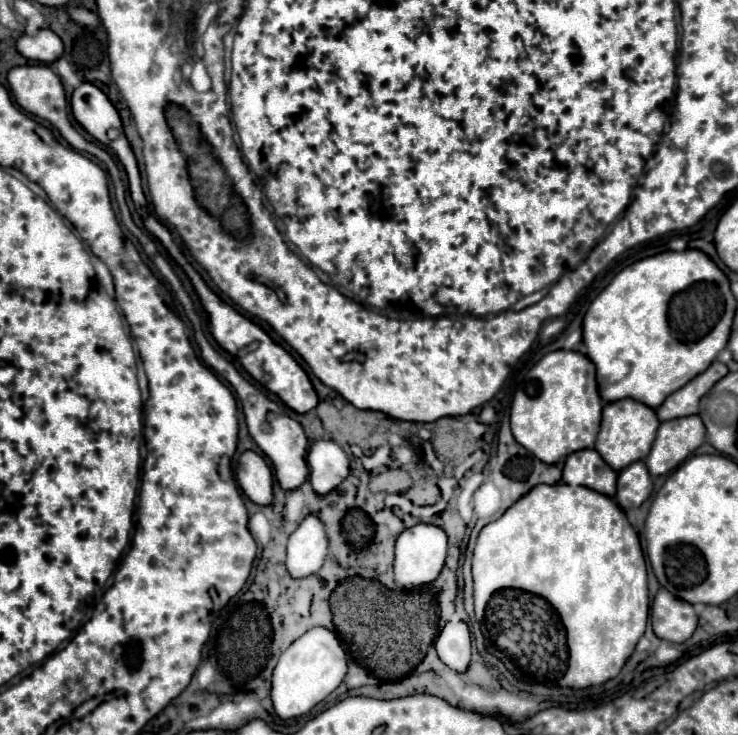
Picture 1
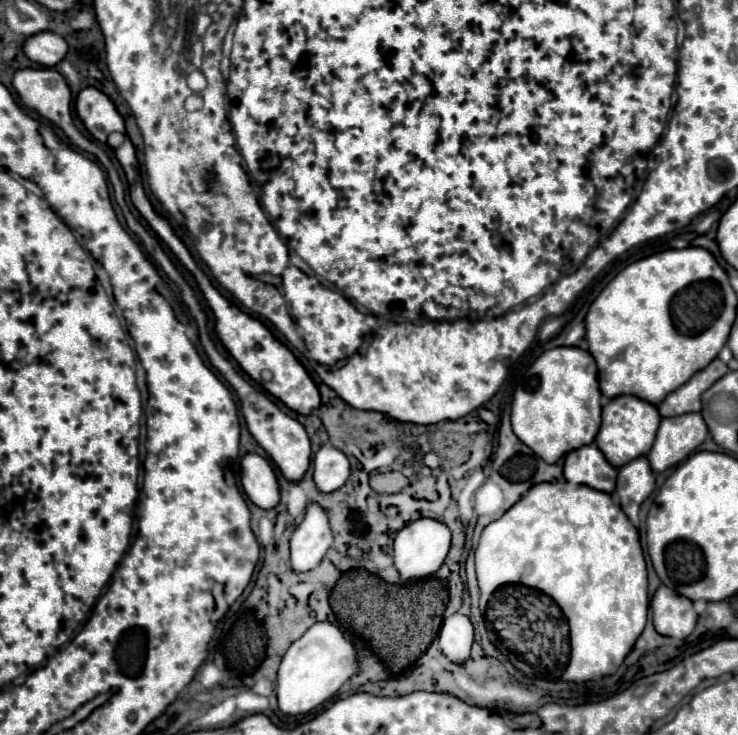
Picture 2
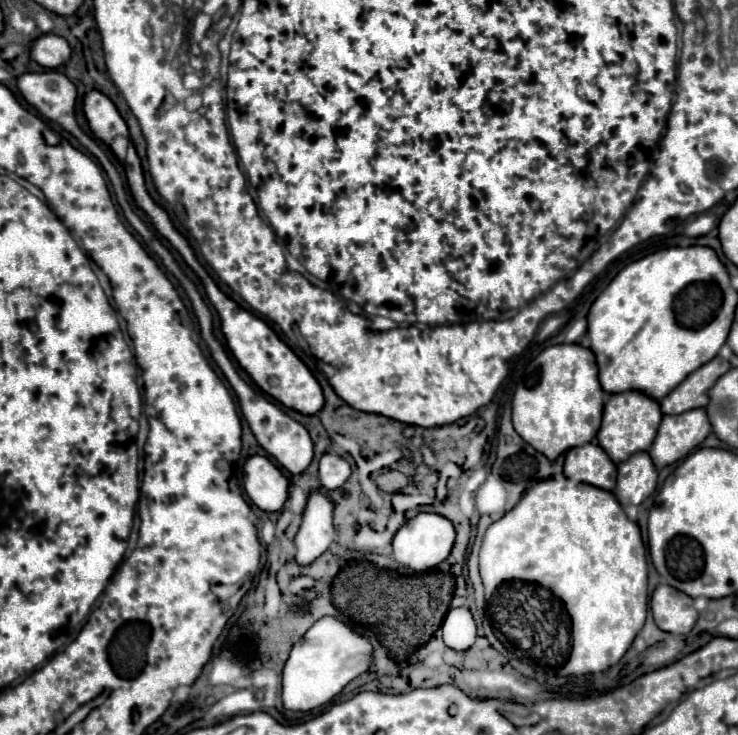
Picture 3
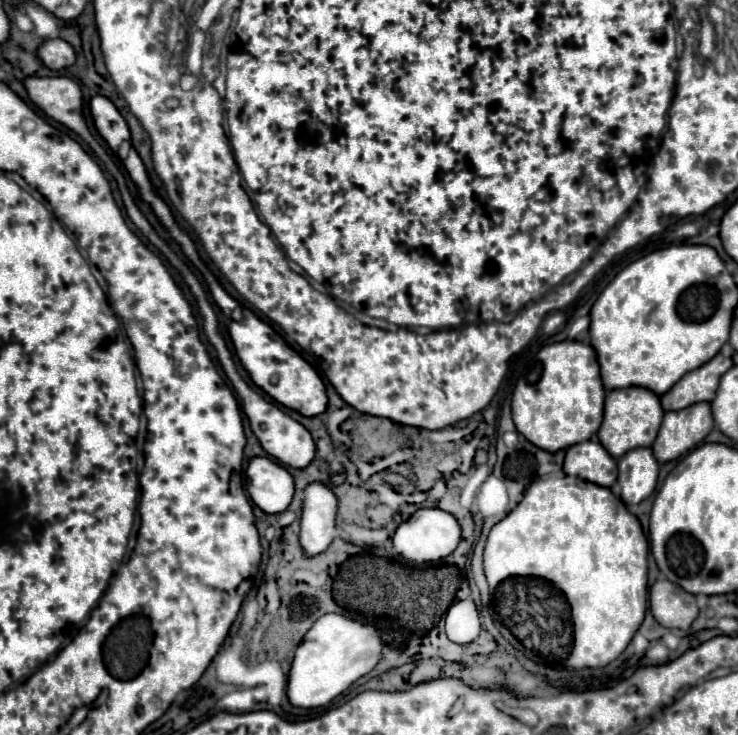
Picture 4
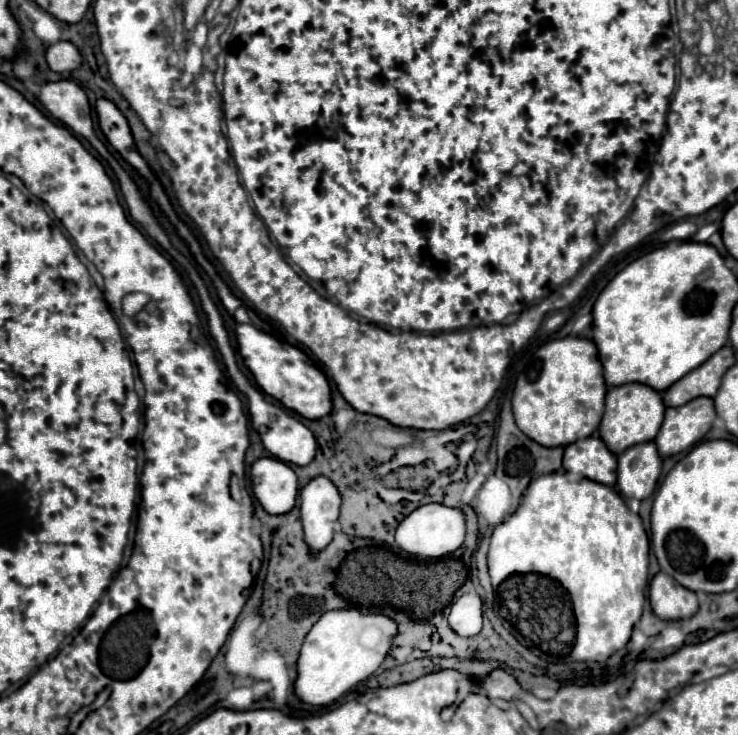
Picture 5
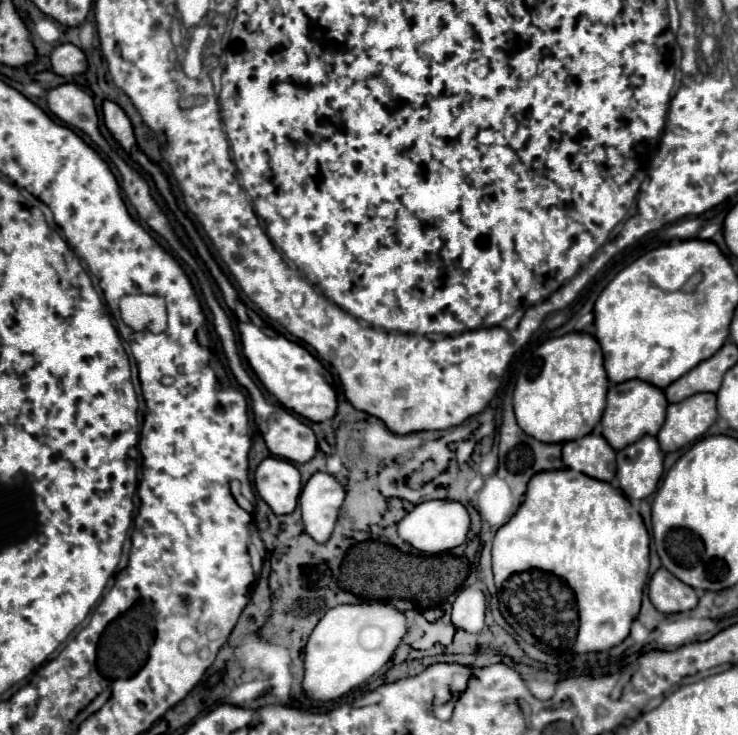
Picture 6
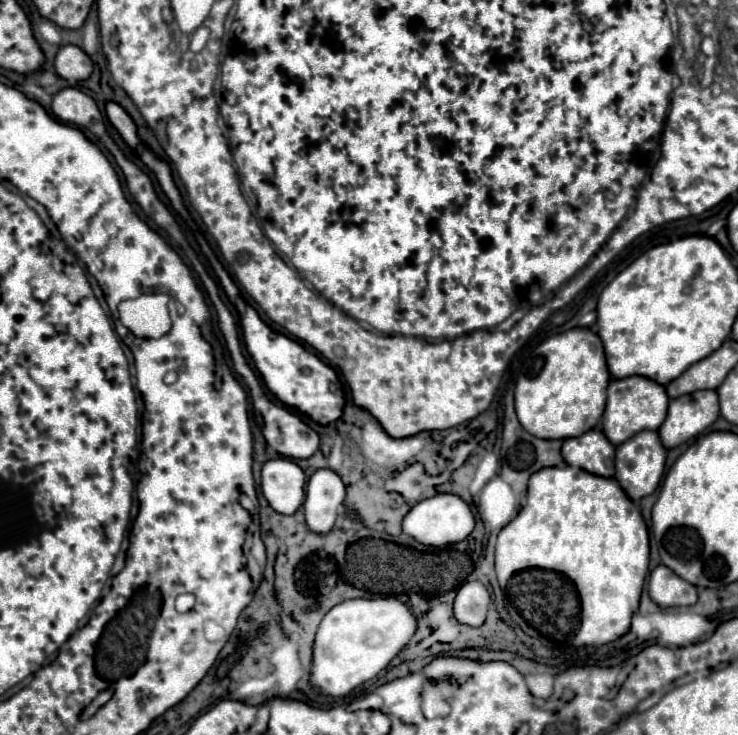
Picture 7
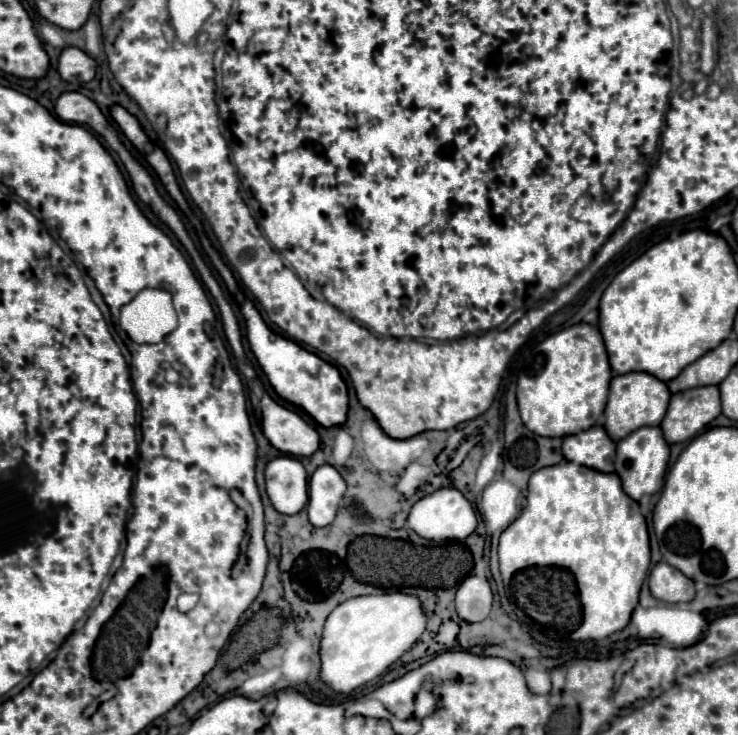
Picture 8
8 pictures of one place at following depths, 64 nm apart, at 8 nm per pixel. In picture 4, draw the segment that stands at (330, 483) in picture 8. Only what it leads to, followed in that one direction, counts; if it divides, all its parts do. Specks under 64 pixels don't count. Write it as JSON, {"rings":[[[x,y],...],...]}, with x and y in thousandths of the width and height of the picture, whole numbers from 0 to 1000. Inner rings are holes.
{"rings":[[[425,656],[412,669],[407,743],[417,759],[439,751],[455,732],[455,675],[442,659]]]}

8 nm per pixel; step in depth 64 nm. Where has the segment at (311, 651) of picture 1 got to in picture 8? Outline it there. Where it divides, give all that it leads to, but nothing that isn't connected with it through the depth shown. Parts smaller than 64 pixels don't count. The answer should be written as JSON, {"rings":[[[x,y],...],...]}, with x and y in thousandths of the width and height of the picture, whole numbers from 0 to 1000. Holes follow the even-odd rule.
{"rings":[[[545,805],[485,811],[458,822],[447,833],[436,857],[434,925],[458,944],[472,944],[480,936],[507,925],[561,879],[577,857],[577,844],[580,841],[572,833],[569,816]]]}

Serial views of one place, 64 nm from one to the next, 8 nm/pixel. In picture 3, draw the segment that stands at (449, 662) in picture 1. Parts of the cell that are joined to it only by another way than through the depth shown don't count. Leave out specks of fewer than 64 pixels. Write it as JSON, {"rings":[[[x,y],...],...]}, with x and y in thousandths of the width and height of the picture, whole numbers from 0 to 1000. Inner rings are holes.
{"rings":[[[634,824],[615,827],[604,835],[602,849],[602,876],[615,887],[631,887],[645,871],[645,849]]]}

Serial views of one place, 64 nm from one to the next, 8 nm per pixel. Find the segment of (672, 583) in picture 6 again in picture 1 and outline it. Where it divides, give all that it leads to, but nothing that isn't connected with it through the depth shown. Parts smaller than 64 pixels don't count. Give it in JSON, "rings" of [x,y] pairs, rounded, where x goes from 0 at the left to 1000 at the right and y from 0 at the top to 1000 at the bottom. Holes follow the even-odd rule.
{"rings":[[[894,803],[883,819],[883,854],[894,871],[930,873],[946,849],[940,824],[911,811],[905,803]]]}

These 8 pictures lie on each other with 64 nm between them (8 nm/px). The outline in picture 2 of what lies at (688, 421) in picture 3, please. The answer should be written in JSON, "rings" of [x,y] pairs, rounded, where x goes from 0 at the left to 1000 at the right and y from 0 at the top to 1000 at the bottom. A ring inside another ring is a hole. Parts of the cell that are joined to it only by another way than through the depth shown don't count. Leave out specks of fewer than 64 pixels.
{"rings":[[[949,561],[897,569],[886,607],[878,615],[878,629],[883,631],[883,639],[900,642],[902,637],[921,631],[954,601],[957,593],[959,582]]]}

